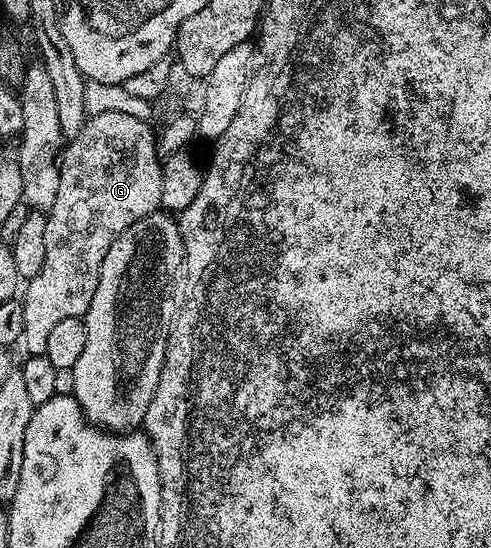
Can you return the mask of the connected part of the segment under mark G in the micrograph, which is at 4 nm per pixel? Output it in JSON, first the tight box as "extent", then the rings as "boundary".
{"extent":[23,112,163,355],"boundary":[[[99,112],[86,117],[85,126],[64,147],[61,162],[59,196],[55,196],[53,209],[47,214],[47,256],[43,259],[43,268],[39,276],[28,279],[23,295],[23,336],[25,354],[44,355],[47,348],[47,336],[62,320],[84,318],[91,308],[95,288],[99,288],[99,272],[103,272],[103,256],[107,248],[119,234],[127,232],[135,220],[161,209],[163,196],[163,159],[156,154],[158,135],[149,127],[144,118],[127,116],[123,112]]]}

